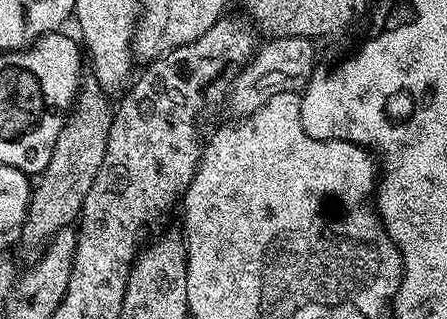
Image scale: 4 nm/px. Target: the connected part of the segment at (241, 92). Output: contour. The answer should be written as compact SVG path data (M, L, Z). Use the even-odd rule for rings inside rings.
M276 36L263 43L256 47L255 55L234 73L230 81L231 93L227 96L227 104L235 115L232 117L242 118L253 115L276 94L306 89L311 76L317 71L314 39L306 36Z

